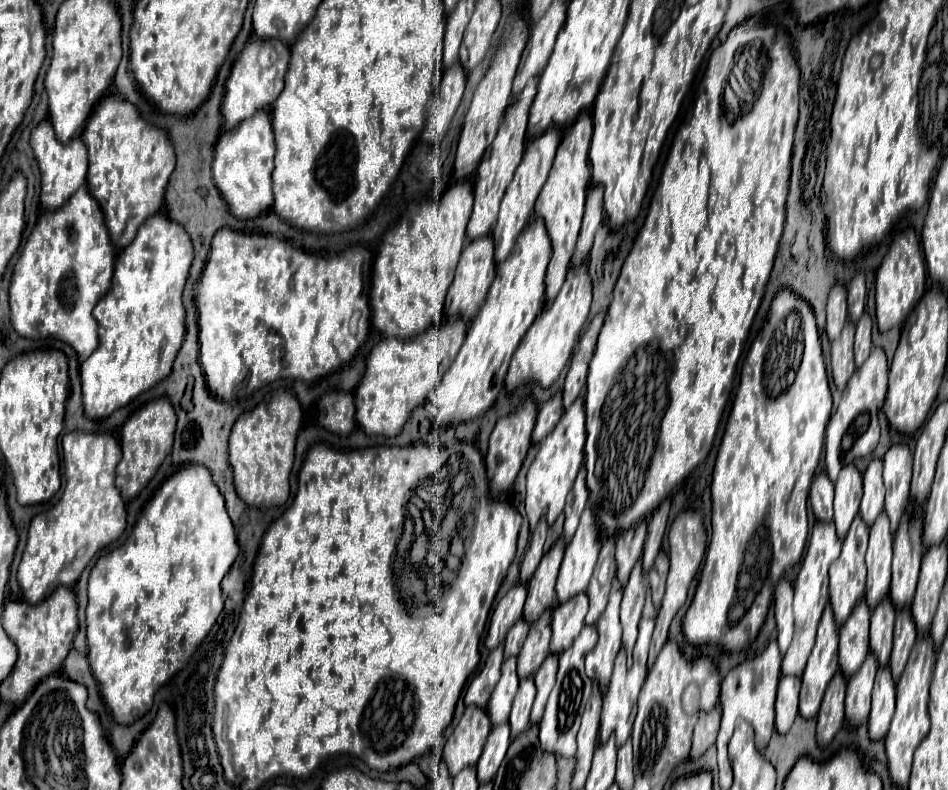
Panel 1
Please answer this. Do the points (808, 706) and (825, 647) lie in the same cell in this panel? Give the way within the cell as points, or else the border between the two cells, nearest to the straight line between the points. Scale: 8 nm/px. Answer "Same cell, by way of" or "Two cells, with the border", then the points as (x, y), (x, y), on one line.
Same cell, by way of (818, 679)

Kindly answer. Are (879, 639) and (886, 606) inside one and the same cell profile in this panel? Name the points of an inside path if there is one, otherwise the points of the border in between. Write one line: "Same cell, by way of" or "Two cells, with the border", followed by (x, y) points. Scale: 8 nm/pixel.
Same cell, by way of (879, 616)

